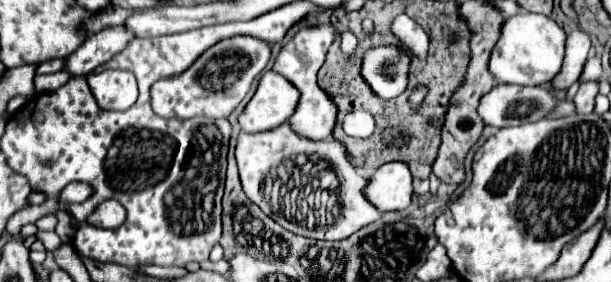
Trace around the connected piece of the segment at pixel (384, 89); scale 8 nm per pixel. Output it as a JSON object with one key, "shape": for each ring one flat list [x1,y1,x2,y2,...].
{"shape":[[378,45,370,49,370,67,362,69,362,77,376,97,396,99,408,87,410,77,410,51,400,45]]}

